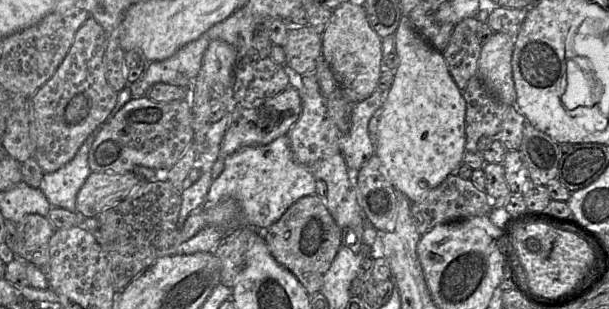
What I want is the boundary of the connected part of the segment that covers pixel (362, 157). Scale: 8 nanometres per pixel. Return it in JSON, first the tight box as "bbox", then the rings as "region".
{"bbox":[340,88,387,189],"region":[[[377,88],[369,98],[354,104],[350,130],[340,141],[340,151],[348,167],[348,176],[352,186],[357,185],[357,189],[357,173],[375,154],[375,142],[368,131],[369,121],[383,105],[387,93]]]}

